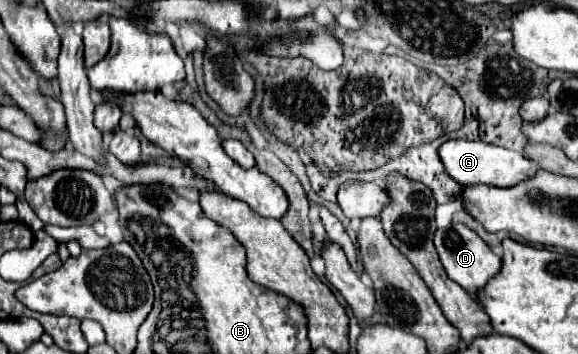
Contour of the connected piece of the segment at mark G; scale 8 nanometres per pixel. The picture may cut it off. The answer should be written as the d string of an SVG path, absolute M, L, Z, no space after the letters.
M448 140L440 146L438 156L444 164L444 170L450 178L454 178L460 186L472 186L472 184L488 184L488 186L500 186L510 188L522 182L524 178L530 178L534 174L530 160L526 160L518 152L510 152L506 148L486 144L486 142L470 142L470 140Z

